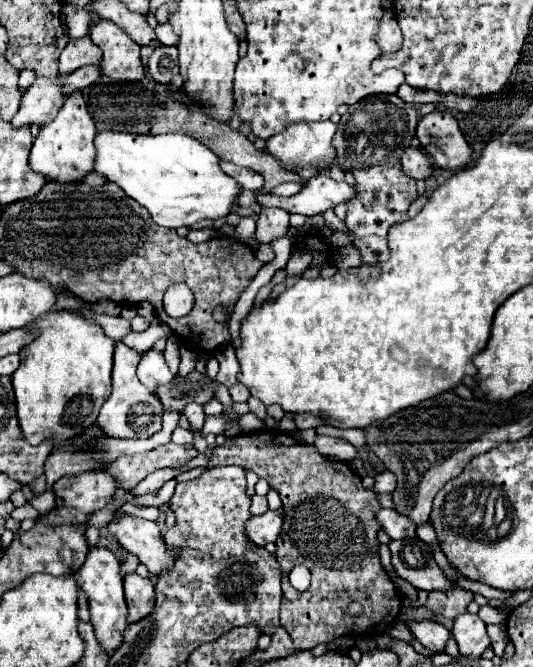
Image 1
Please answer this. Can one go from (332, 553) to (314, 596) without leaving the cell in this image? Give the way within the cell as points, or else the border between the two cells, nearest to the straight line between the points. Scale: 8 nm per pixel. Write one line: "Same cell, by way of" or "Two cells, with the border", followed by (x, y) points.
Same cell, by way of (317, 573)

